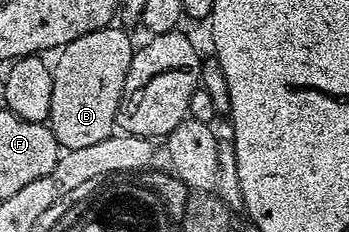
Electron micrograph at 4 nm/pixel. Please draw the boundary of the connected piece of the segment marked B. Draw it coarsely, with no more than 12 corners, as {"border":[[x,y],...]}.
{"border":[[93,30],[53,64],[60,149],[116,131],[136,45]]}

